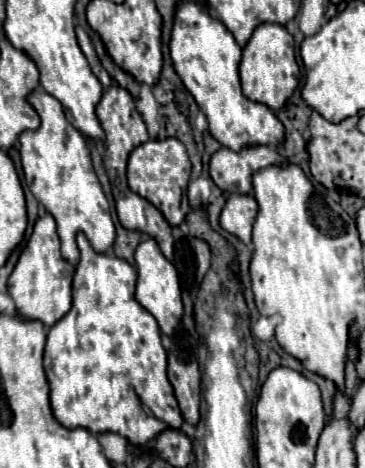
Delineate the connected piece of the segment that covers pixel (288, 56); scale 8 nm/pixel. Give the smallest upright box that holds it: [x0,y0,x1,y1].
[240,24,300,110]

